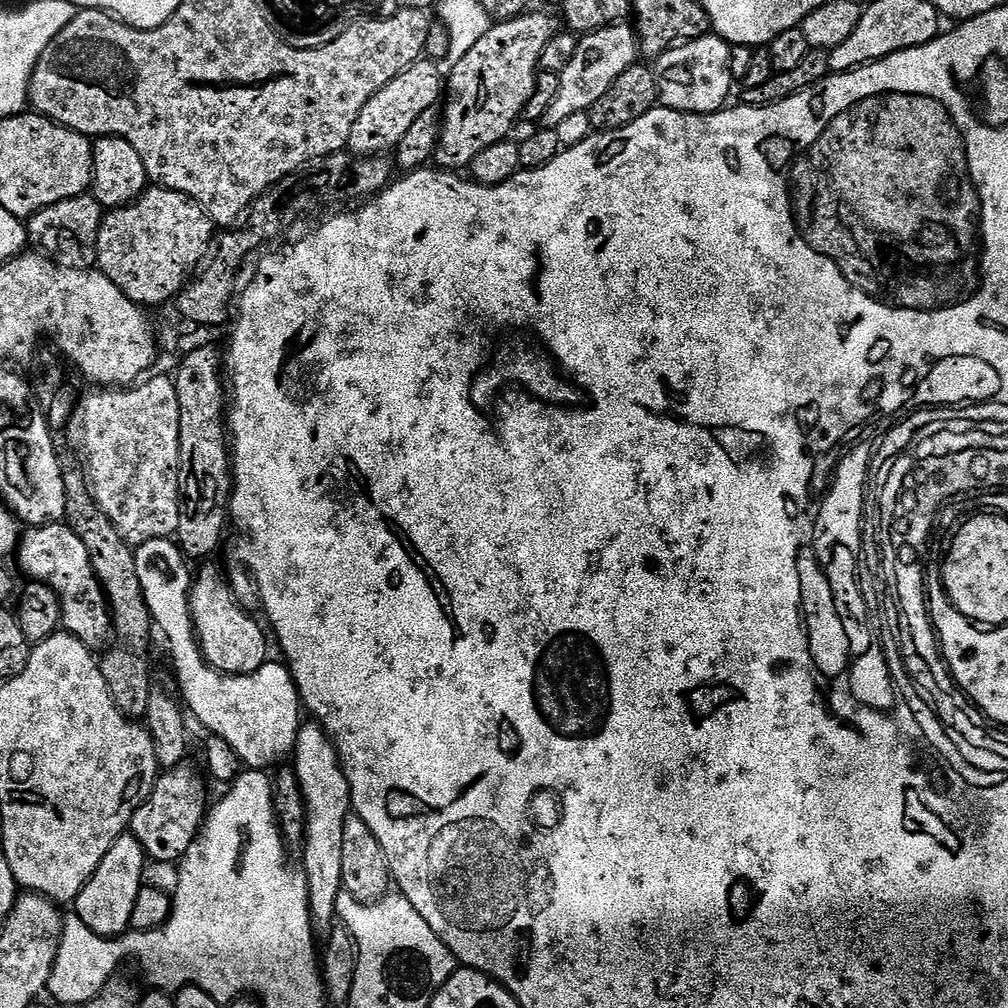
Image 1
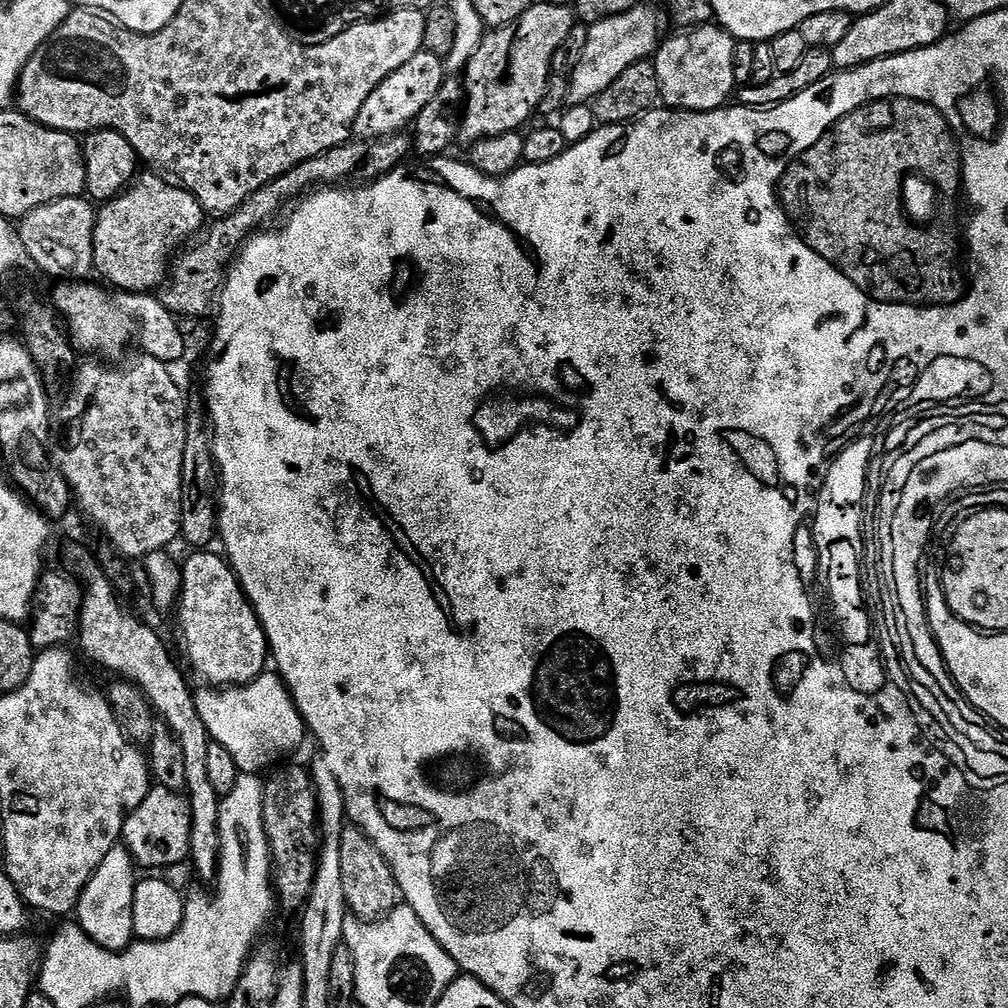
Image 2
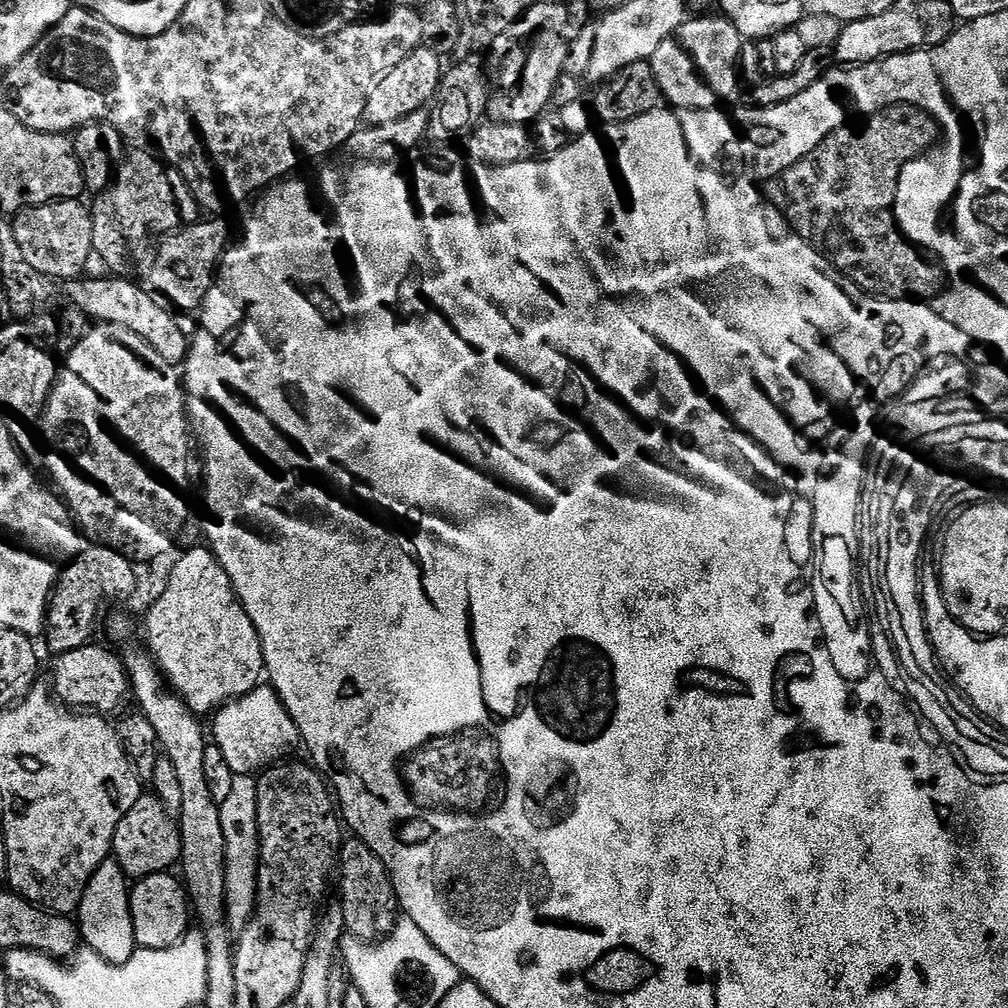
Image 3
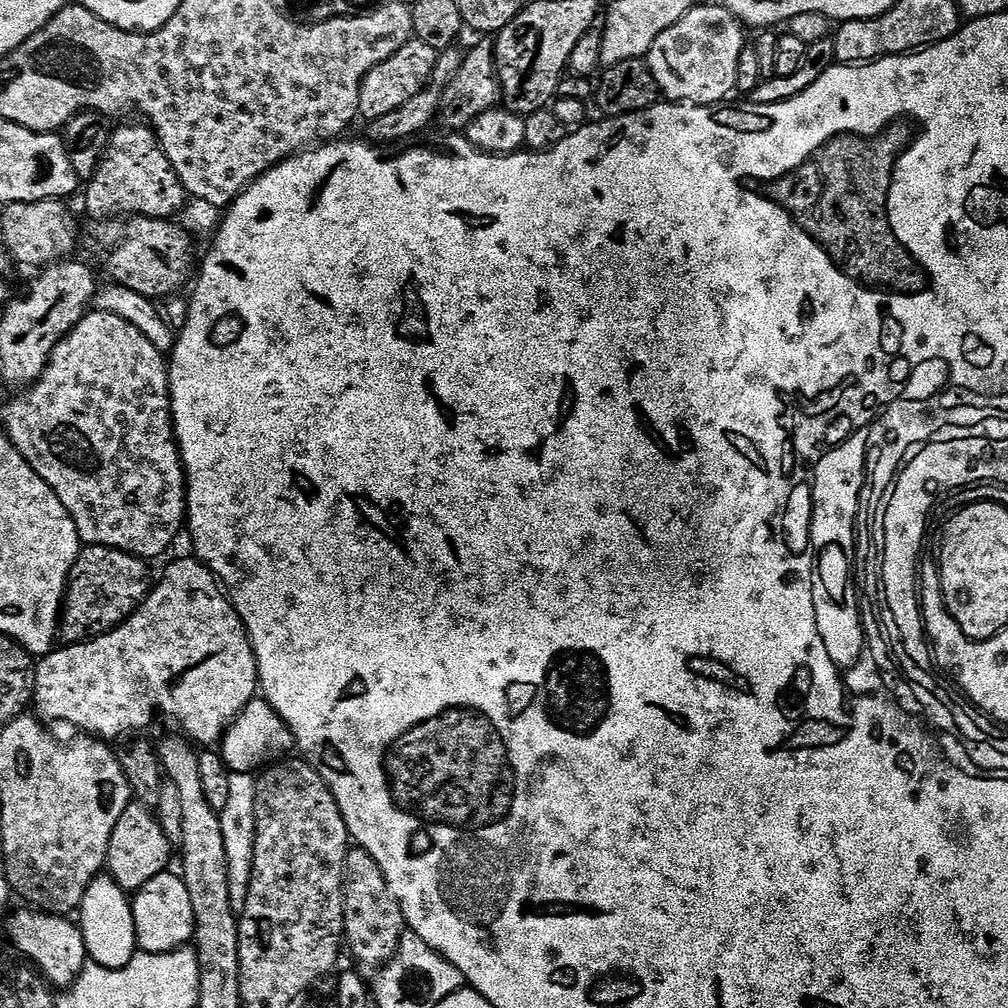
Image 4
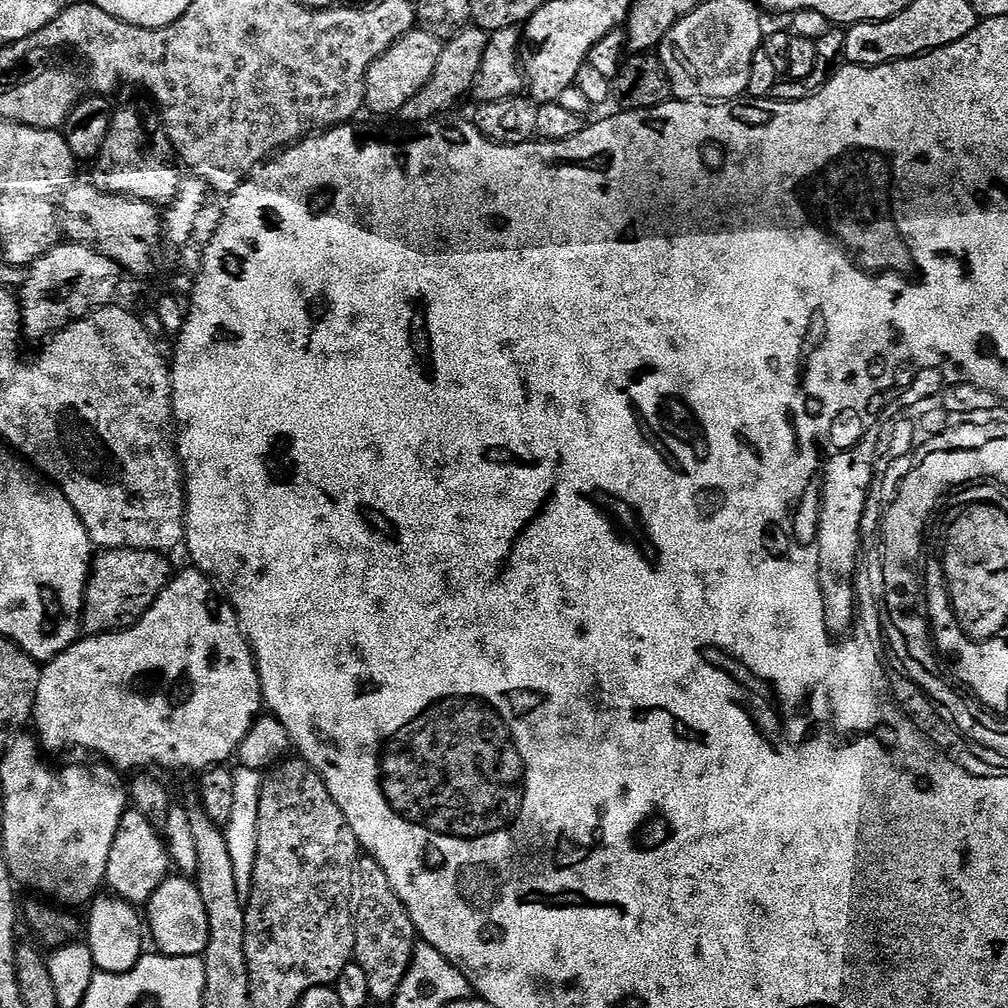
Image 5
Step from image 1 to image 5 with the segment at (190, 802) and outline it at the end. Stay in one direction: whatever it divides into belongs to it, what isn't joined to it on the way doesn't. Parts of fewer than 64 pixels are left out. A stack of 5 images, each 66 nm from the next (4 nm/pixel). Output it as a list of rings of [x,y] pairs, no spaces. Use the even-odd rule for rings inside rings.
[[[135,810],[125,812],[114,846],[110,846],[107,887],[127,904],[144,906],[169,875],[170,861],[164,836],[142,813]]]

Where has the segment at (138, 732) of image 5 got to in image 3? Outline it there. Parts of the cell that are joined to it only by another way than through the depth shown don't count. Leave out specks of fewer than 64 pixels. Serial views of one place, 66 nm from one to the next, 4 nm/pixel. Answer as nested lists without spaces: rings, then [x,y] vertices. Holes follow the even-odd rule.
[[[207,546],[192,548],[173,562],[160,597],[149,606],[144,624],[142,620],[142,636],[148,639],[147,651],[152,653],[153,660],[164,673],[164,679],[172,691],[177,692],[186,706],[190,706],[190,710],[201,718],[254,691],[265,675],[258,630],[254,630],[250,614],[246,614],[242,602],[236,597],[226,570],[222,570],[218,558]],[[95,643],[84,645],[78,650],[55,657],[56,665],[52,668],[52,684],[55,699],[71,706],[73,709],[91,710],[96,714],[109,714],[120,704],[124,692],[129,691],[128,673],[119,655],[96,648]],[[56,687],[56,688],[55,688]],[[84,707],[84,708],[80,708]]]

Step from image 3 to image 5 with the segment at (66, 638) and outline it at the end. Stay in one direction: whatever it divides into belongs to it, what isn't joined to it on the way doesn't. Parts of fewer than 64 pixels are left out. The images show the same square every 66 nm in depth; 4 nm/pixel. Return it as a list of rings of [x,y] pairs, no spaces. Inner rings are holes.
[[[109,548],[101,551],[92,561],[92,571],[88,578],[88,589],[84,591],[84,615],[82,628],[89,636],[101,636],[104,632],[123,632],[137,624],[162,594],[168,581],[174,575],[174,568],[167,564],[159,552],[147,552],[141,548]]]

